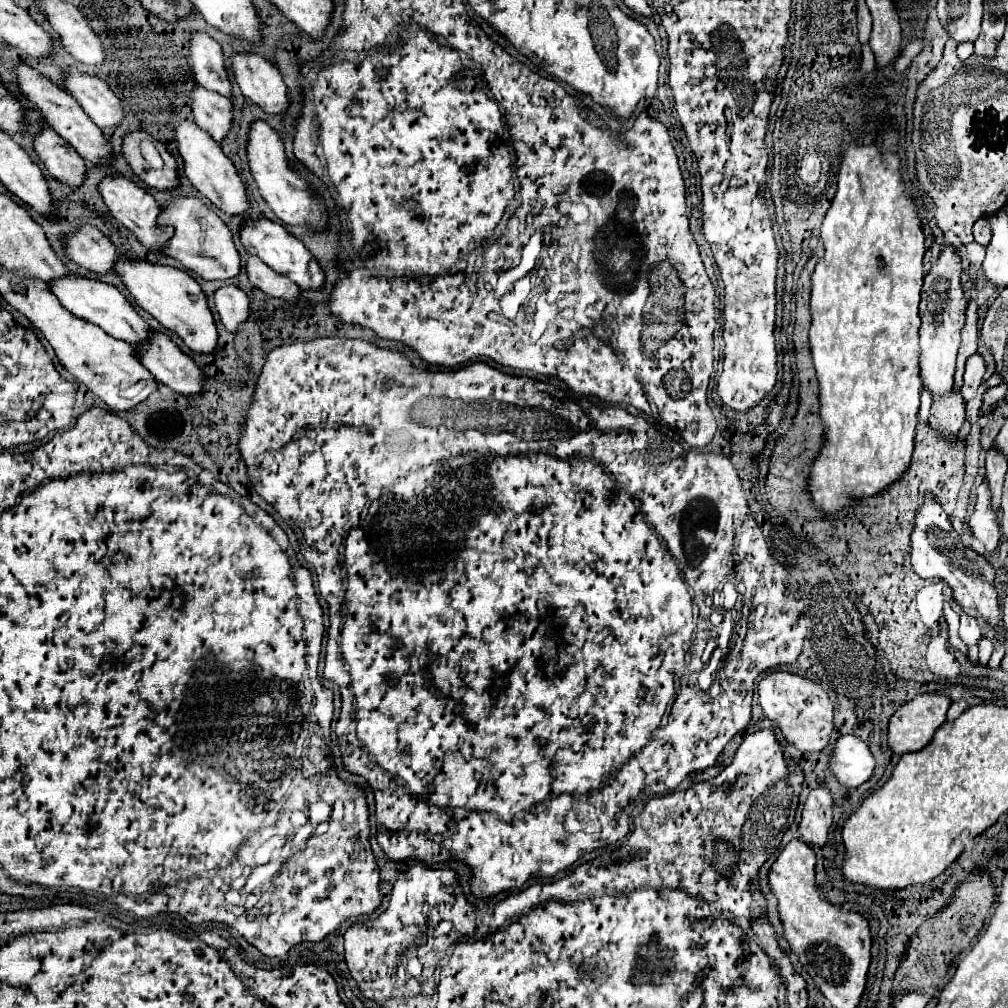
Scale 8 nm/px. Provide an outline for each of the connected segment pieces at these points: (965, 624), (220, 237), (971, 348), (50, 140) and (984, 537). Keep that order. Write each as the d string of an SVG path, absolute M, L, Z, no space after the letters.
M953 598L950 600L950 606L952 606L952 610L960 616L960 638L962 638L968 646L978 644L978 640L980 640L980 636L982 636L982 630L980 630L980 626L978 626L978 620L976 620L974 616L966 614L962 608L958 608L958 604Z
M174 196L170 202L162 206L156 222L158 228L168 228L168 226L174 228L174 236L164 242L164 248L160 252L178 260L184 268L196 272L200 278L226 280L226 278L234 278L240 272L240 256L234 248L228 226L202 200L192 196L190 198Z
M970 302L968 304L968 312L966 312L966 319L964 328L962 329L962 340L958 350L956 373L954 377L954 389L960 392L963 386L963 375L965 372L965 365L968 357L977 352L979 334L978 334L978 312L976 312L976 304Z
M42 124L32 146L52 178L70 186L80 186L84 182L86 160L80 158L78 152L66 140L62 140L48 124Z
M982 482L976 492L978 492L976 512L970 516L968 524L972 528L972 534L984 544L988 552L992 552L1002 540L1000 526L998 526L998 514L990 508L990 490L986 482Z

